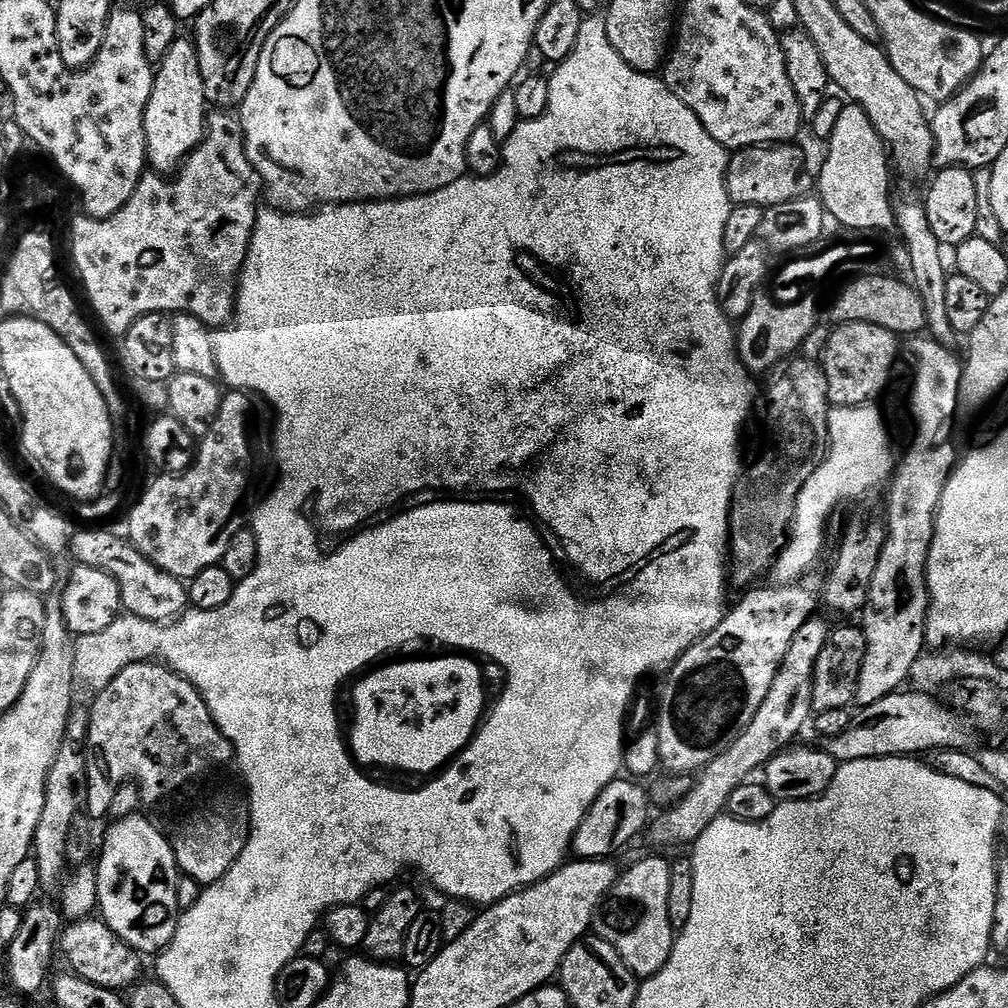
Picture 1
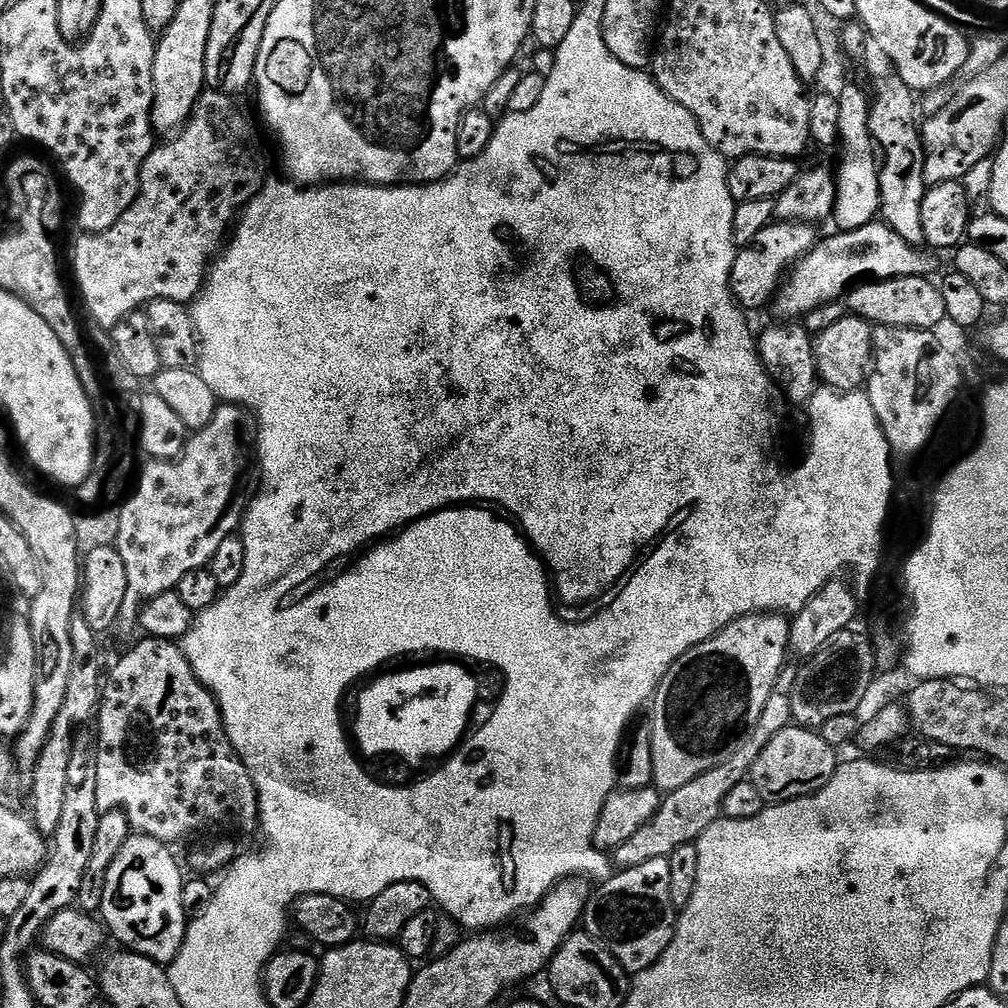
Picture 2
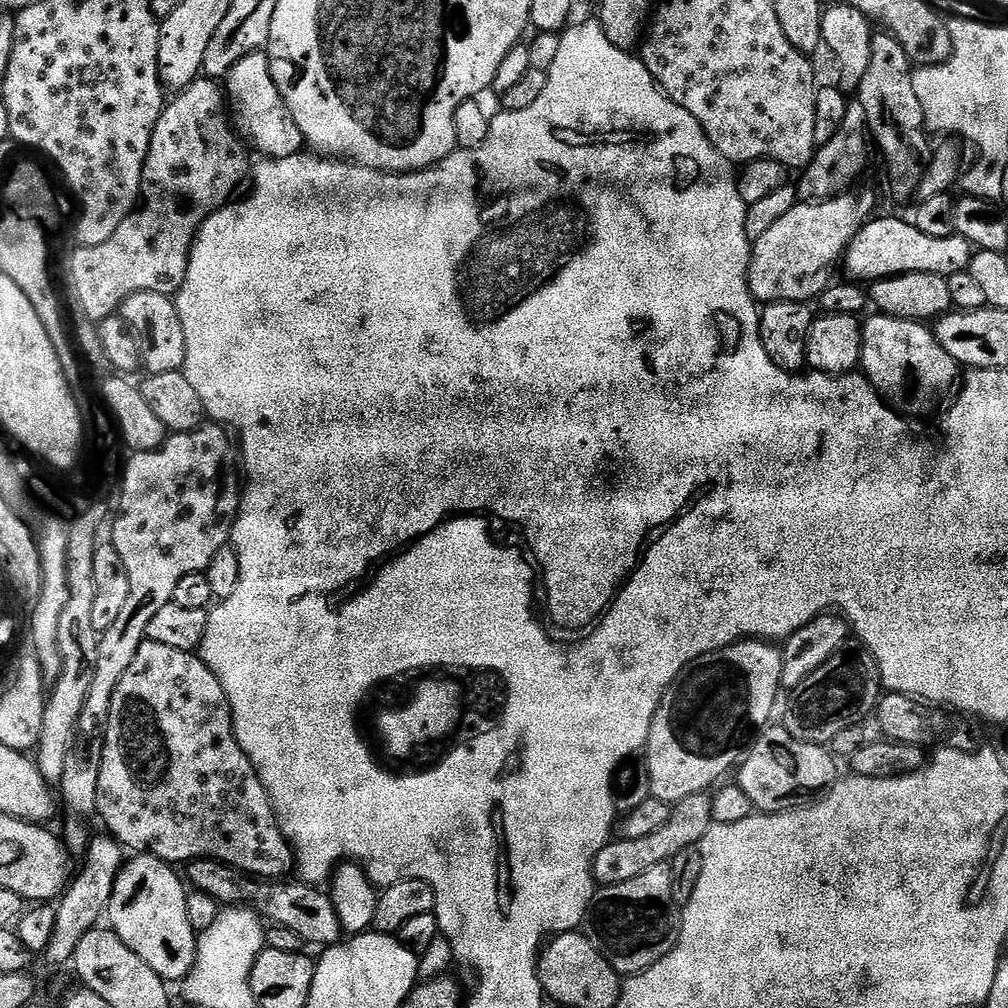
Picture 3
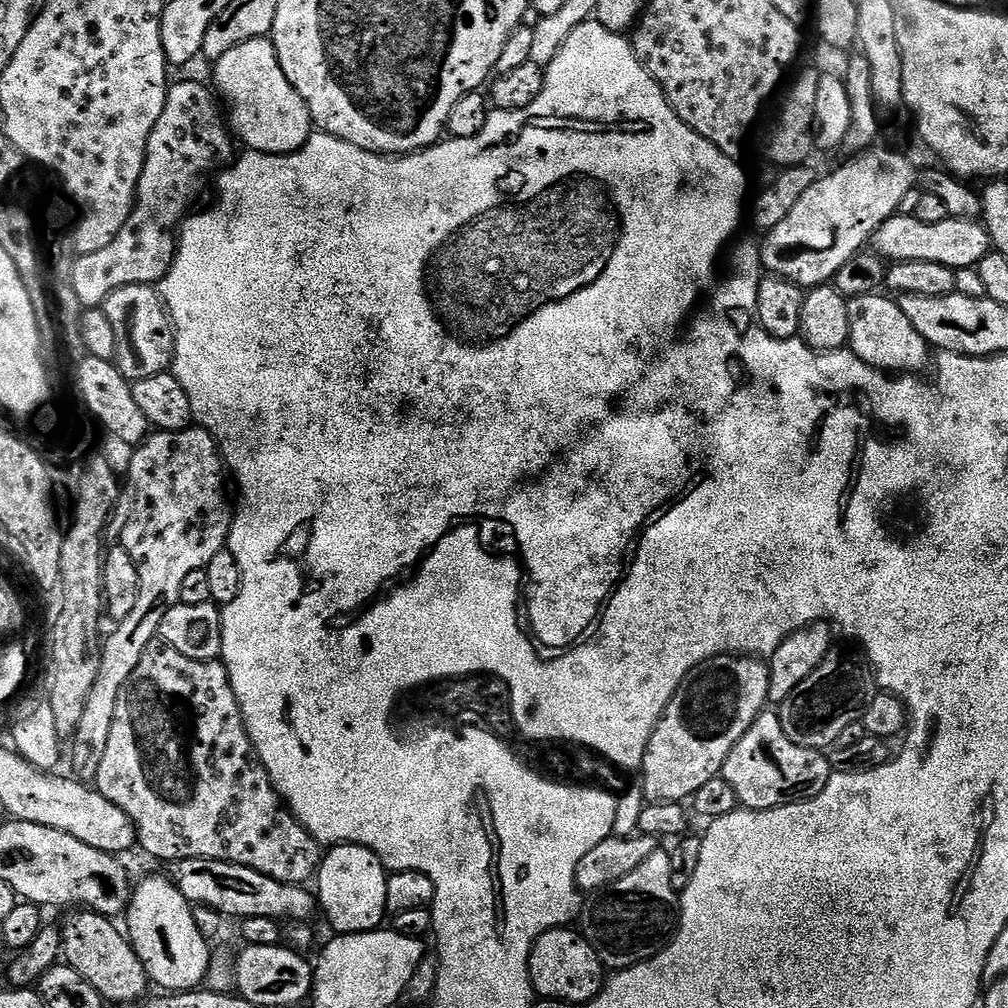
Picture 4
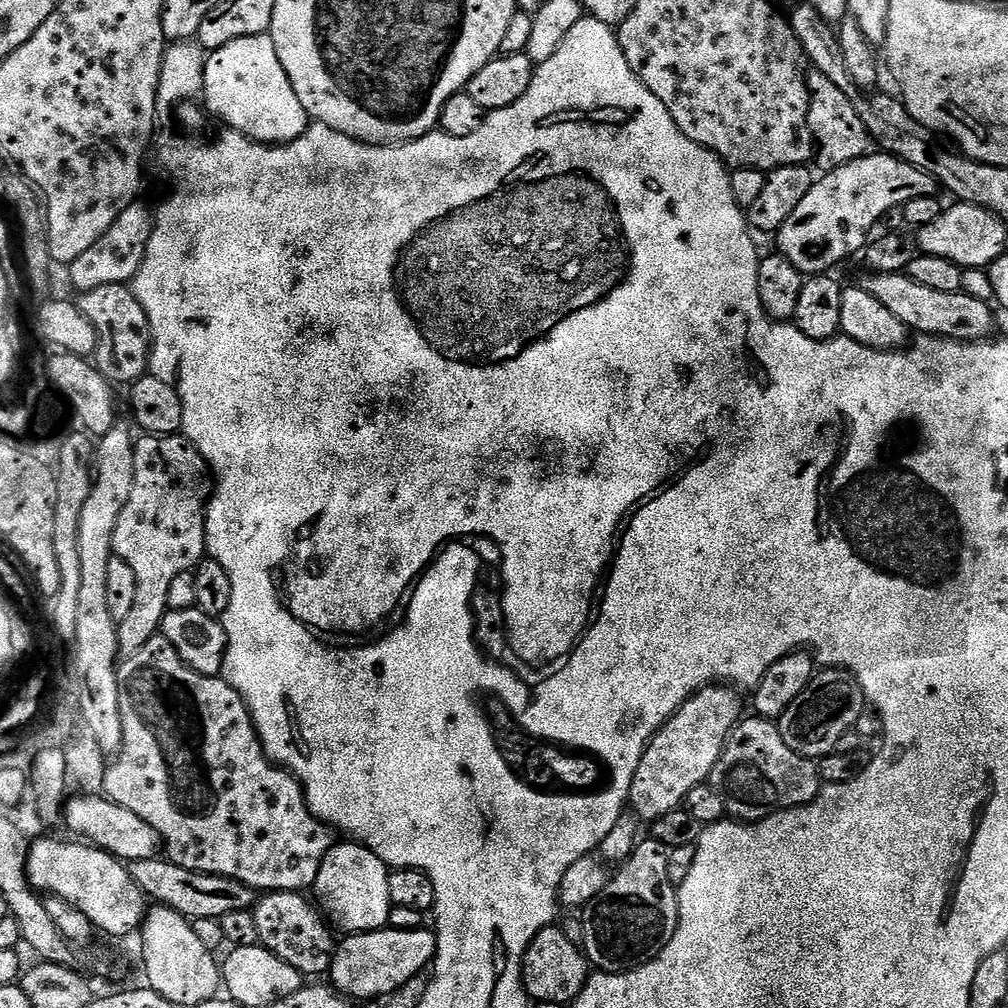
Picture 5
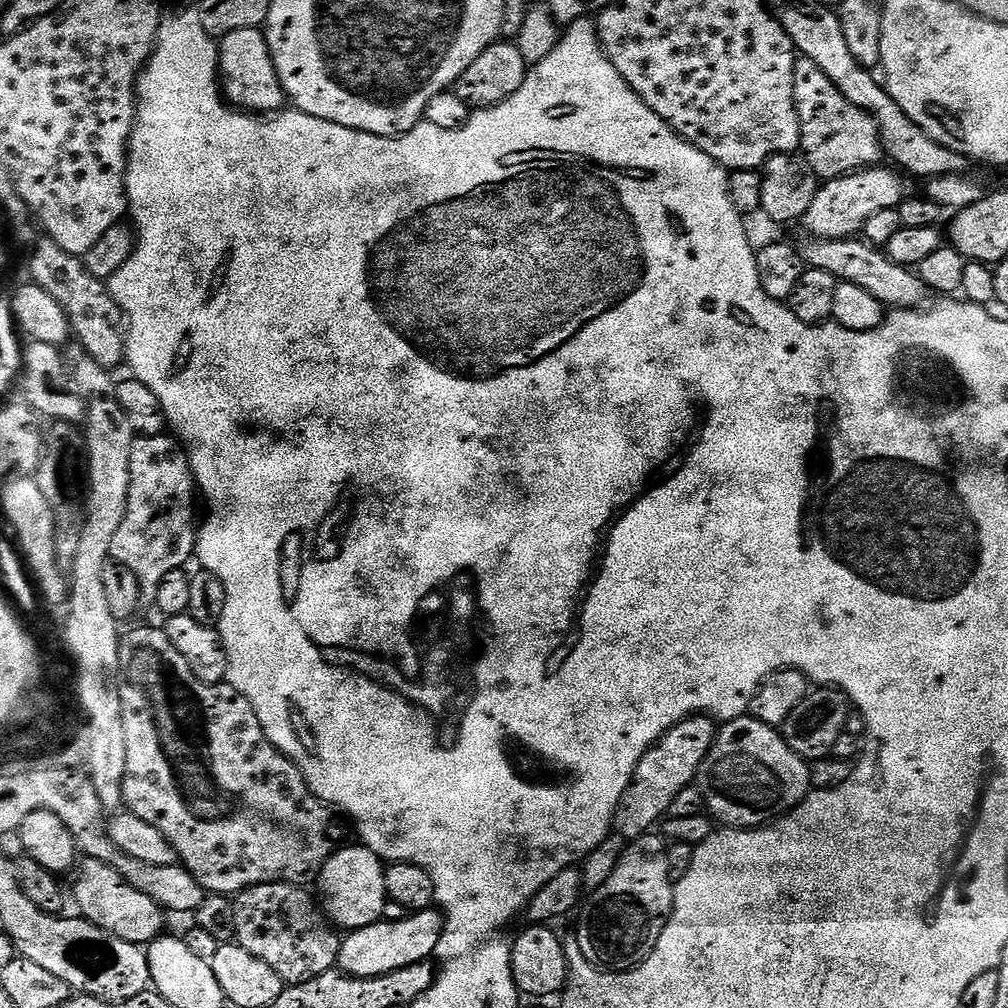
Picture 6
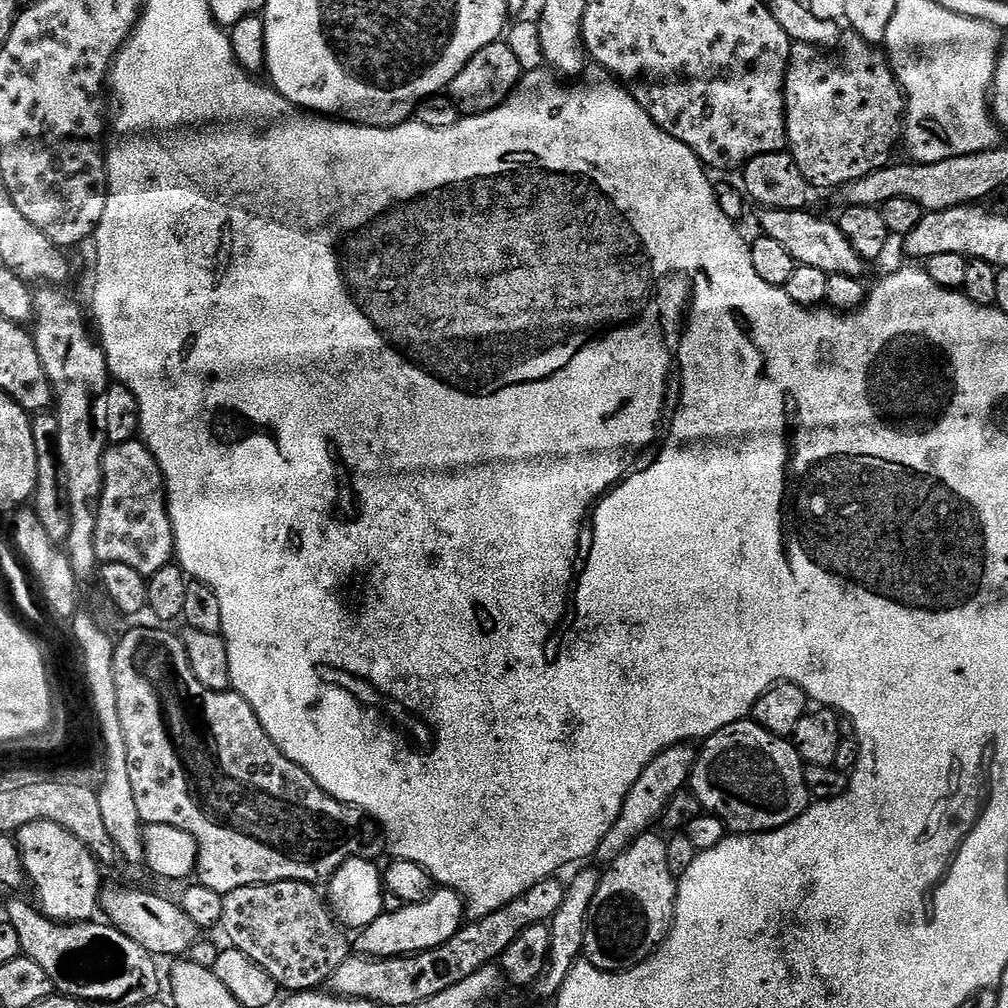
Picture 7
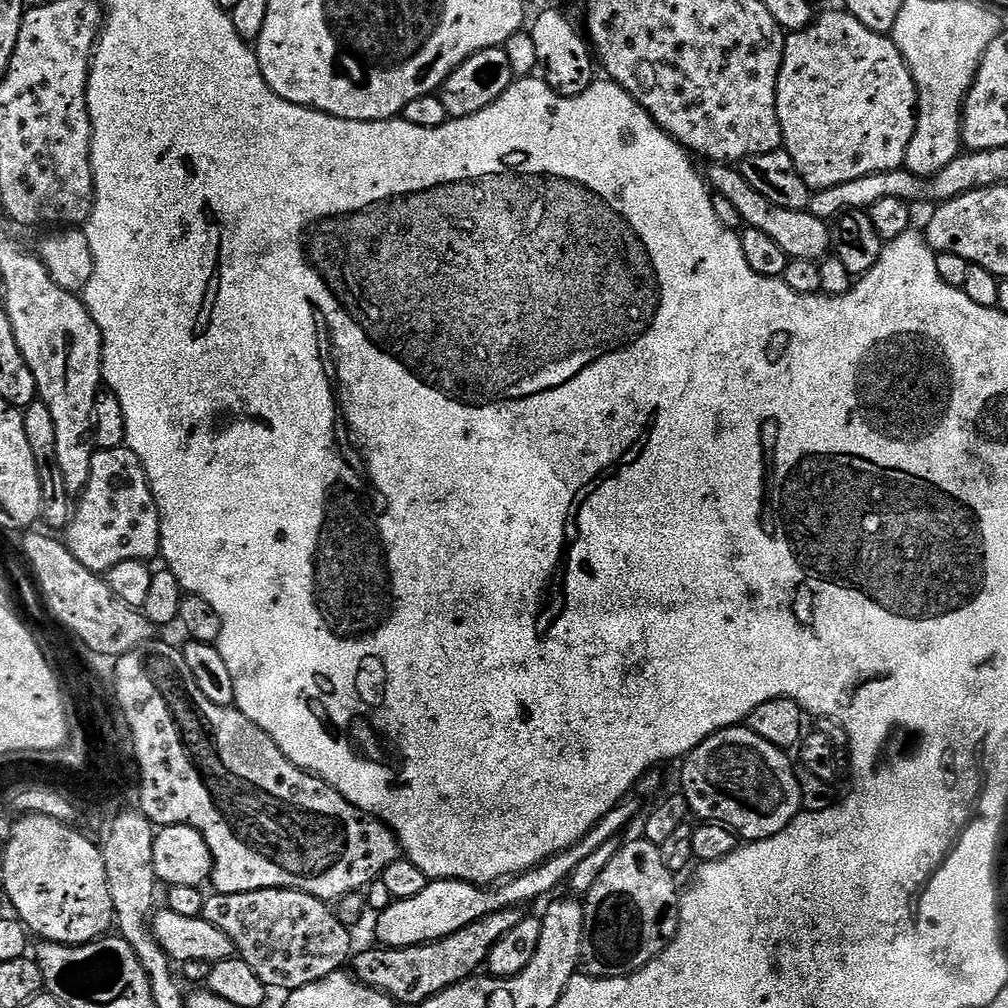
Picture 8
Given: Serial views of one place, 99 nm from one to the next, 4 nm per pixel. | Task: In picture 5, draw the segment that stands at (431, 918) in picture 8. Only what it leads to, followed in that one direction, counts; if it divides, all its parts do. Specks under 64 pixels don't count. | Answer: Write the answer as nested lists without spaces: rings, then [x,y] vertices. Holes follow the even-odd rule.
[[[385,926],[379,931],[349,935],[344,939],[339,941],[332,960],[330,983],[342,995],[357,1002],[392,995],[406,986],[410,978],[421,975],[436,955],[436,933],[424,926],[416,929]]]

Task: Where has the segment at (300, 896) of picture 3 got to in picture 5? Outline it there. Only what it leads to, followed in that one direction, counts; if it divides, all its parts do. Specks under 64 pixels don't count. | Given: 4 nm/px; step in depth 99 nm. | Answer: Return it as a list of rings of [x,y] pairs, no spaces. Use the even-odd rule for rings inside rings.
[[[167,858],[133,860],[130,871],[134,882],[143,890],[149,901],[166,908],[173,908],[178,914],[187,916],[189,921],[196,919],[219,921],[221,916],[230,914],[231,911],[249,911],[258,899],[253,889],[234,878],[186,870]]]

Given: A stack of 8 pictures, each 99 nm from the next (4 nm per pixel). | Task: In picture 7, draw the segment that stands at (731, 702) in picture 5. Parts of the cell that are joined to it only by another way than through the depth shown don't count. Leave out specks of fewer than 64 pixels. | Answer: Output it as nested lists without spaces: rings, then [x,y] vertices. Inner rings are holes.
[[[676,744],[673,748],[659,752],[650,762],[650,766],[646,766],[646,770],[642,770],[642,774],[638,774],[634,786],[630,786],[630,790],[626,794],[624,805],[614,826],[610,826],[610,834],[606,834],[606,838],[602,838],[602,842],[598,846],[595,859],[601,860],[601,865],[607,866],[618,859],[636,839],[651,829],[648,828],[651,824],[655,825],[659,821],[670,798],[674,798],[674,794],[678,794],[689,783],[692,775],[692,763],[696,761],[696,753],[695,747],[688,744]]]

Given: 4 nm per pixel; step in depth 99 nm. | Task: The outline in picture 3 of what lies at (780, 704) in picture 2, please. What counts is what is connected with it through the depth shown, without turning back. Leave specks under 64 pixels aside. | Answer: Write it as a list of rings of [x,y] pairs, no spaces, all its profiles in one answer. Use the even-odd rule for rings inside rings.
[[[699,792],[690,798],[682,798],[677,804],[671,805],[670,818],[665,824],[658,826],[652,834],[646,834],[644,838],[634,838],[633,840],[609,839],[608,843],[602,846],[602,850],[598,850],[592,863],[592,876],[597,885],[630,882],[630,878],[650,870],[650,866],[668,864],[674,858],[674,854],[686,850],[686,846],[699,845],[700,840],[713,824],[710,814],[711,805],[711,795],[708,792]]]

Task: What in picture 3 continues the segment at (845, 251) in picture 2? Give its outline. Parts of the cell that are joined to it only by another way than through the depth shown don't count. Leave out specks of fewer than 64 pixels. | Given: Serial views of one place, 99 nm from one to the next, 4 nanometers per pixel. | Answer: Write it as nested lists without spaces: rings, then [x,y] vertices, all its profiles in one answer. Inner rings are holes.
[[[884,216],[881,220],[869,219],[852,239],[848,251],[842,257],[842,268],[849,272],[856,282],[875,282],[885,280],[888,276],[901,276],[915,272],[929,272],[939,276],[953,276],[967,272],[968,263],[972,261],[974,251],[972,243],[961,236],[950,238],[930,238],[922,234],[915,223],[899,220],[896,216]]]

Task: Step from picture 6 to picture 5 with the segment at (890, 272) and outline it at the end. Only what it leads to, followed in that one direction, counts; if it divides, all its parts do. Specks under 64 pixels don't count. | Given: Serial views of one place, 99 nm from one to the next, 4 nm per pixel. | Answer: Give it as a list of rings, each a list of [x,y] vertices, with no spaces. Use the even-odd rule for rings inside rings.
[[[868,274],[862,280],[866,294],[874,294],[882,306],[893,312],[913,333],[921,336],[943,336],[946,340],[987,340],[993,335],[992,312],[989,301],[970,298],[958,291],[942,294],[942,290],[926,290],[926,286],[913,284],[907,274]]]

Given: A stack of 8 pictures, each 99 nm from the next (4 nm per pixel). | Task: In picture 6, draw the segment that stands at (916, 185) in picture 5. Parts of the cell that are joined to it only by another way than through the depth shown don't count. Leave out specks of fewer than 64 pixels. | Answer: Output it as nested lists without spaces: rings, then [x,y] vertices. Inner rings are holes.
[[[873,166],[851,172],[849,176],[840,176],[837,180],[823,181],[817,187],[814,202],[810,202],[810,210],[806,210],[802,221],[807,235],[818,240],[847,240],[863,229],[870,214],[878,214],[878,210],[887,208],[899,209],[900,203],[913,195],[914,188],[908,185],[907,175],[884,167]]]

